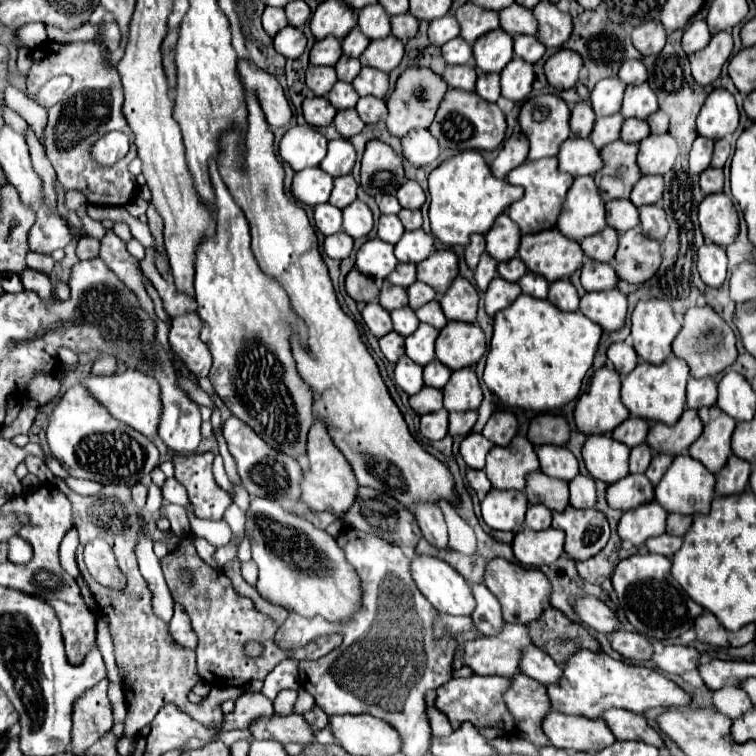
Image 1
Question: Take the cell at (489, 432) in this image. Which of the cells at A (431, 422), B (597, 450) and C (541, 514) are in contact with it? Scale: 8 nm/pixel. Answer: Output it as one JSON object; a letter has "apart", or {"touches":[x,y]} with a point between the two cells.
{"A":"apart","B":"apart","C":"apart"}

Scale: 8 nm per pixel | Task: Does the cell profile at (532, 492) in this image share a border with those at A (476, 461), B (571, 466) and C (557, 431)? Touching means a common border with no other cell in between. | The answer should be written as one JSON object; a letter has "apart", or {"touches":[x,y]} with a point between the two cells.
{"A":"apart","B":{"touches":[553,477]},"C":"apart"}

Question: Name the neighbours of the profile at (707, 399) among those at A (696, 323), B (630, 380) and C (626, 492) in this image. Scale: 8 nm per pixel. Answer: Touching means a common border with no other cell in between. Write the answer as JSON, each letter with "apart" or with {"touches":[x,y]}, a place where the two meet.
{"A":{"touches":[703,377]},"B":{"touches":[685,391]},"C":"apart"}

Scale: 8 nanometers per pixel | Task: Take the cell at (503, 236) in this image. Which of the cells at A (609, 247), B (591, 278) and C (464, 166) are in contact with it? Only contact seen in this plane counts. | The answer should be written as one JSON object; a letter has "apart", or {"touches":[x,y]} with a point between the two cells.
{"A":"apart","B":"apart","C":{"touches":[494,221]}}

